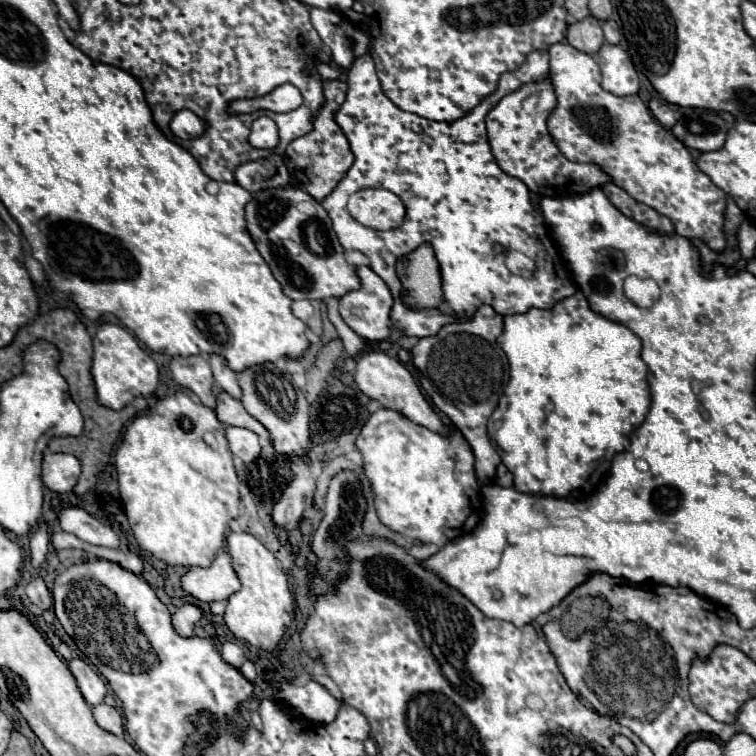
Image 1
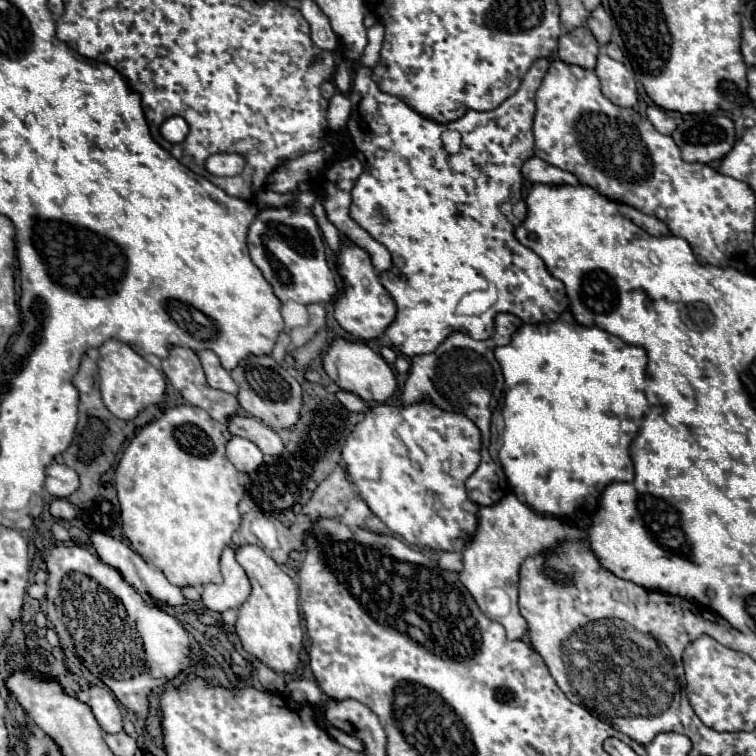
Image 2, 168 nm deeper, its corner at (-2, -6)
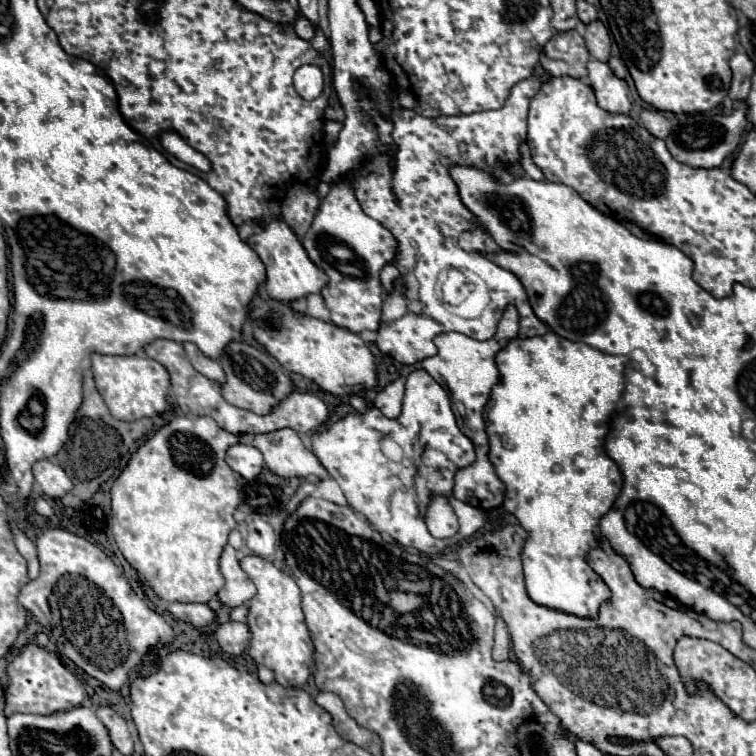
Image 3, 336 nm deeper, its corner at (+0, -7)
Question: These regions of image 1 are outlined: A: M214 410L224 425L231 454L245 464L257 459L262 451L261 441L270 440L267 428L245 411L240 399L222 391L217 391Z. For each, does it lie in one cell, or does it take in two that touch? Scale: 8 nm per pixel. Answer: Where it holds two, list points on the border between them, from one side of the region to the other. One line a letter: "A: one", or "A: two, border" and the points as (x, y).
A: two, border (224, 426), (233, 425), (248, 428), (261, 440)

